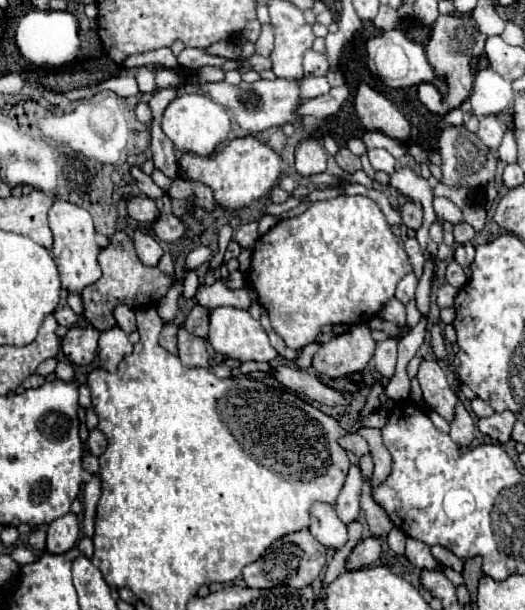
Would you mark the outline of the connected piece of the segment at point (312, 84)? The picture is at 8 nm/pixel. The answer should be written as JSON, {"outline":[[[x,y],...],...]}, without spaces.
{"outline":[[[306,77],[306,79],[302,79],[302,85],[300,85],[302,99],[314,99],[316,95],[322,95],[324,91],[330,91],[326,77]]]}

